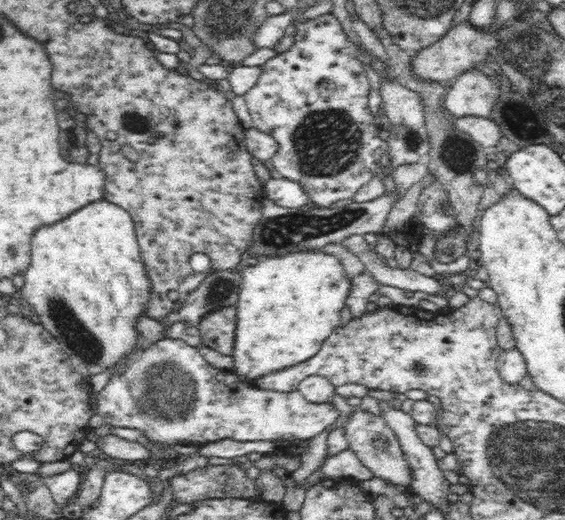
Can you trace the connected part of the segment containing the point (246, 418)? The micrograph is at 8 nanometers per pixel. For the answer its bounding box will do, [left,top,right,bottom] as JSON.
[95,338,339,448]

